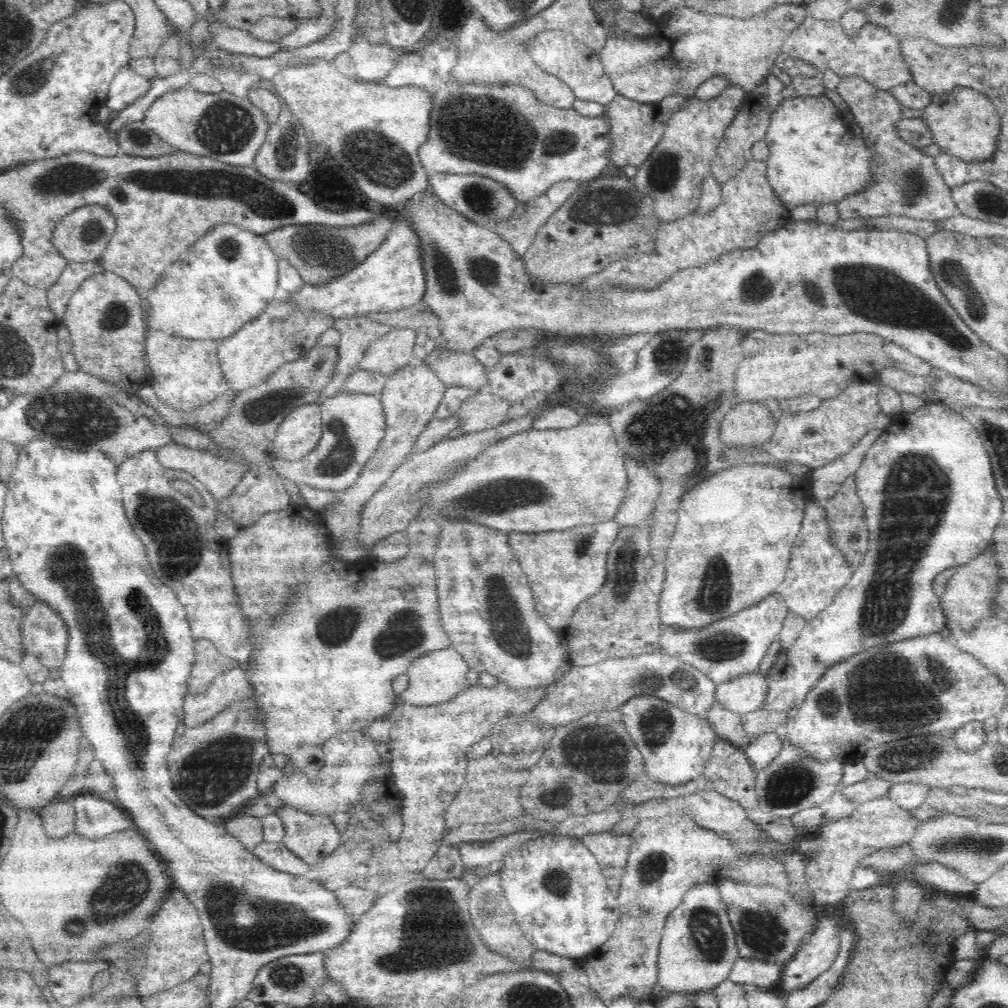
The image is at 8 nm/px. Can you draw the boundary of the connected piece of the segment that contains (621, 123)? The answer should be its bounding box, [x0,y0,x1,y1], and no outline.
[604,95,682,167]

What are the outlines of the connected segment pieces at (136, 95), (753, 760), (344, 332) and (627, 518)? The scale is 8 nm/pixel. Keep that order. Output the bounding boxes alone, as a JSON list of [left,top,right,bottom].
[[105,64,151,112],[745,731,784,773],[315,315,393,404],[613,458,660,528]]

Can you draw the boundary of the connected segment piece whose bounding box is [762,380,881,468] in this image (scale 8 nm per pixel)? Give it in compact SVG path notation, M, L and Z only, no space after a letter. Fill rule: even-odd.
M858 380L849 385L840 396L824 399L818 408L792 414L784 412L775 422L770 442L762 447L782 464L796 462L810 468L825 467L848 454L855 444L876 428L876 418L881 411L879 394L879 381L868 383Z

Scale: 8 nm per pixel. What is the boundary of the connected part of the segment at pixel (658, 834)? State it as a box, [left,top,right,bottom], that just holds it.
[580,815,796,1005]

